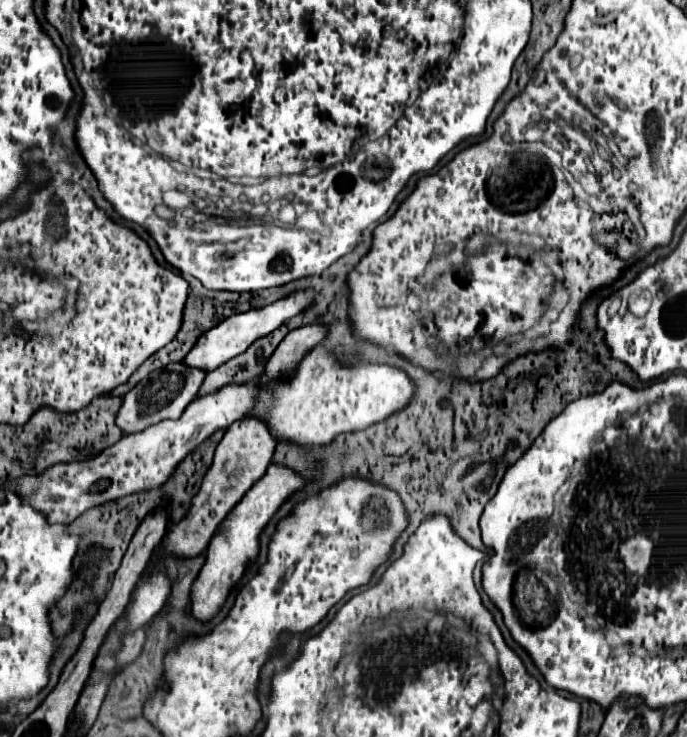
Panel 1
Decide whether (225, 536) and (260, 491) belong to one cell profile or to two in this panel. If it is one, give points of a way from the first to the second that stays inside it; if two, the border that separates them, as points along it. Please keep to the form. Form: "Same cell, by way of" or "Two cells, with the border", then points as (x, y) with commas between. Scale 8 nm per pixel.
Same cell, by way of (246, 524)

